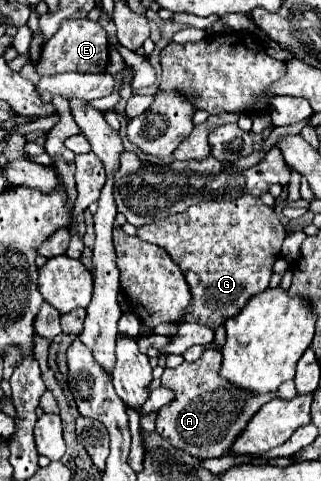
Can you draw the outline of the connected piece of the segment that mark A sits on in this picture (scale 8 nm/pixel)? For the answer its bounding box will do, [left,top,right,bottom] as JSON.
[156,350,276,460]

